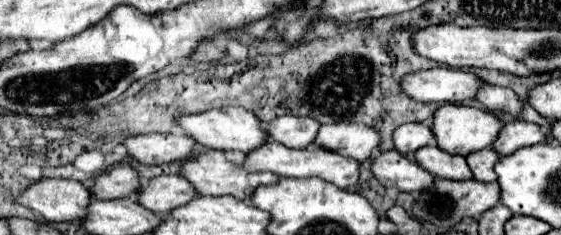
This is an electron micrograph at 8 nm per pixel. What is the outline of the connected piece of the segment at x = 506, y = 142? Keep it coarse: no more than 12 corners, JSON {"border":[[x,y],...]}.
{"border":[[505,124],[493,148],[507,156],[545,140],[537,124]]}

